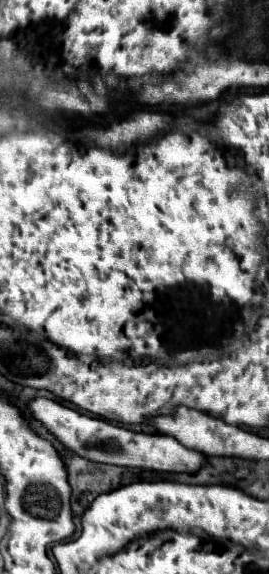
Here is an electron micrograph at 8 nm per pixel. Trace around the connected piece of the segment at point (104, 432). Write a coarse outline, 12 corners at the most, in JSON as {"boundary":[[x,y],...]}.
{"boundary":[[51,399],[31,411],[95,463],[195,473],[205,455]]}

